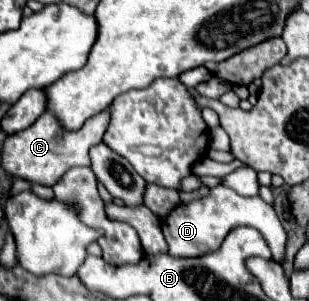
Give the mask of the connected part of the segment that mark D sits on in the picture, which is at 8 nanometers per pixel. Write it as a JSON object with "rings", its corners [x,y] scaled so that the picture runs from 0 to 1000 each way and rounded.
{"rings":[[[728,618],[689,625],[670,658],[579,678],[540,718],[521,724],[521,757],[528,777],[540,784],[547,844],[592,850],[592,857],[631,857],[631,850],[663,850],[676,837],[696,837],[722,811],[741,764],[786,744],[819,757],[916,757],[877,678],[864,678],[838,651],[812,651],[812,658],[773,651],[767,638]]]}

